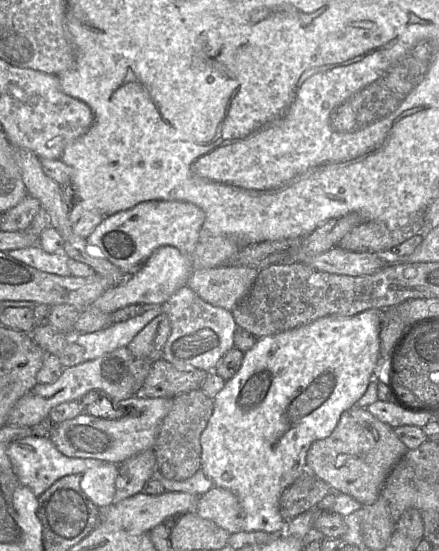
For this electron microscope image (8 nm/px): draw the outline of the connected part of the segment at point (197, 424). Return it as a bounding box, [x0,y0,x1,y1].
[153,389,214,481]

